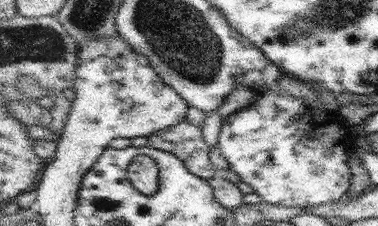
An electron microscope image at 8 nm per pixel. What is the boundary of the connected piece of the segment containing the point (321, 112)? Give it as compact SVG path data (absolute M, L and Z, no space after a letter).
M283 74L279 84L280 88L270 88L268 92L257 94L258 100L253 106L240 109L225 120L220 137L223 154L241 180L255 188L267 203L313 208L339 201L351 190L353 182L349 159L357 148L357 140L353 138L355 131L349 131L349 128L354 126L345 119L341 122L343 117L329 110L328 104L325 106L313 83Z

